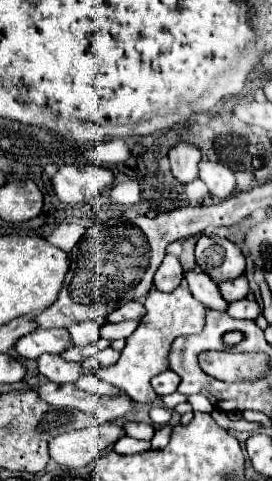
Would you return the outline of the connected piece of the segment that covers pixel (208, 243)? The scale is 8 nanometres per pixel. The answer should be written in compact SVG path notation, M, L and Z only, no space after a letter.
M201 235L201 239L195 245L195 257L197 265L215 283L229 281L233 277L237 279L245 271L245 257L241 249L229 239Z

